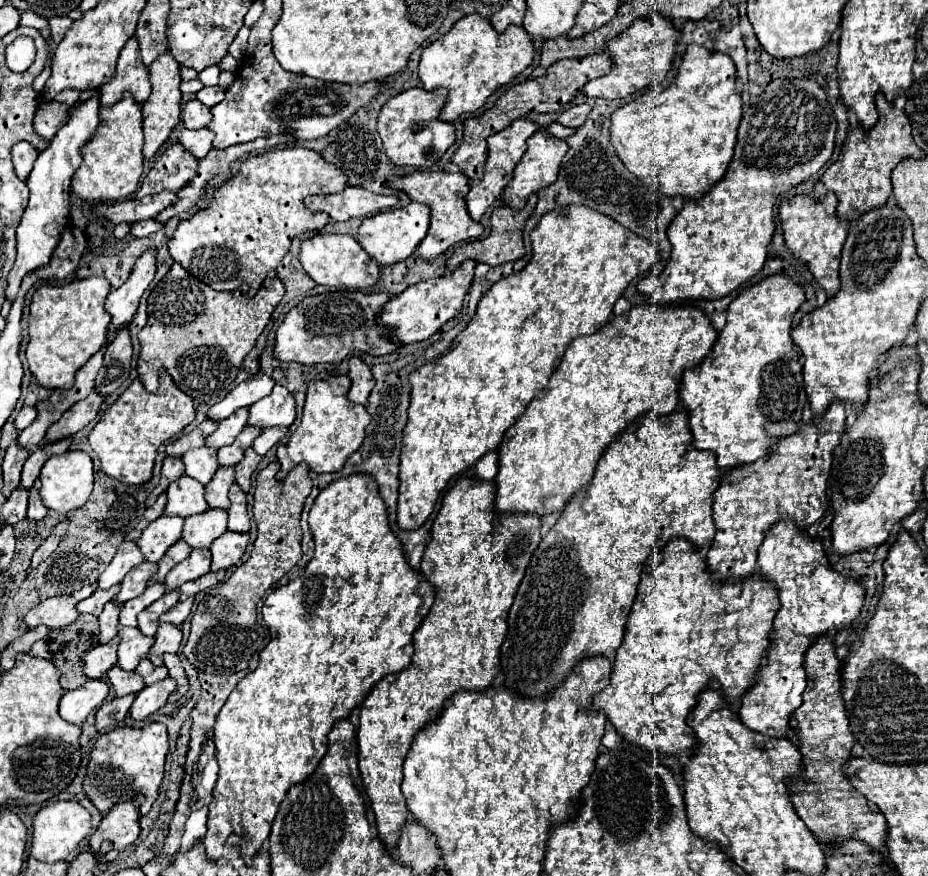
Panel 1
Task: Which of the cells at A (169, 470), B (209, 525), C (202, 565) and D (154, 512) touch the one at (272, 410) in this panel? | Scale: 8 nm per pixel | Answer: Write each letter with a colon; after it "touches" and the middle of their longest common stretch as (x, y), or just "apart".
A: apart
B: apart
C: apart
D: apart

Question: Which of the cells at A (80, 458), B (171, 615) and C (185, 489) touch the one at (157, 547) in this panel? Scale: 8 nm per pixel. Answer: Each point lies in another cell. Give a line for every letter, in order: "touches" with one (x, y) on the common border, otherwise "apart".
A: apart
B: apart
C: touches (173, 515)

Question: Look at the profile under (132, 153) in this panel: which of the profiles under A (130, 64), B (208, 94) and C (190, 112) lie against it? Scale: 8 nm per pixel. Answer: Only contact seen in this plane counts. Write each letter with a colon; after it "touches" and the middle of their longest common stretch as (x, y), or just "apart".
A: touches (121, 97)
B: apart
C: apart

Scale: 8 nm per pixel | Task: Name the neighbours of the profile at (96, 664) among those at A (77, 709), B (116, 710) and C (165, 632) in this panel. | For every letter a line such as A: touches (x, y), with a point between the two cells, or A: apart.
A: touches (96, 678)
B: apart
C: apart

